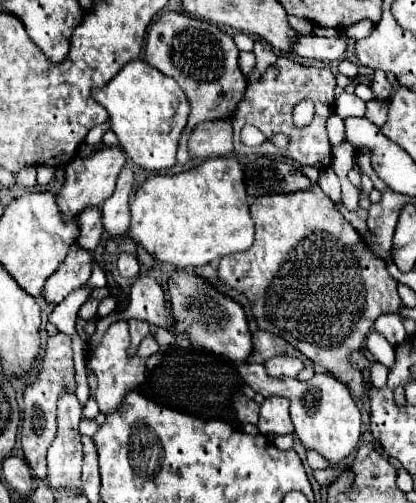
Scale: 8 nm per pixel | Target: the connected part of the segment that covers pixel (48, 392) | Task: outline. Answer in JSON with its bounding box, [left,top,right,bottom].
[20,332,76,480]

